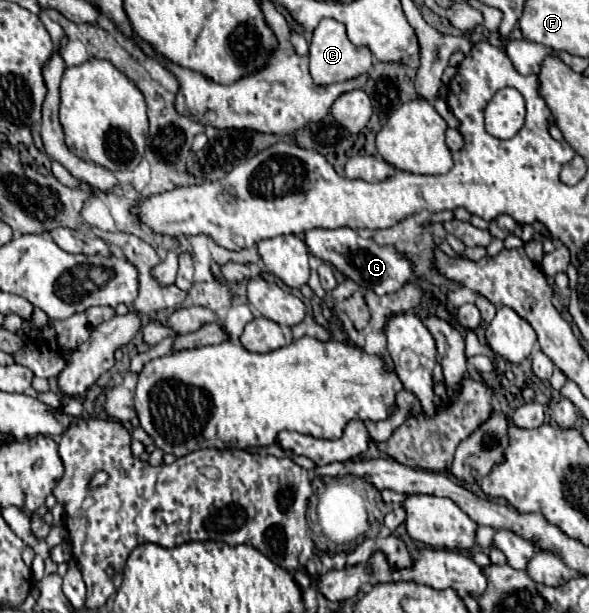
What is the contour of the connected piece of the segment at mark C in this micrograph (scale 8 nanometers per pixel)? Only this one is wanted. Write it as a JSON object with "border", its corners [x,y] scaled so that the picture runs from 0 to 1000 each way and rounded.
{"border":[[[552,29],[542,36],[542,42],[531,52],[531,65],[525,72],[525,117],[542,140],[569,137],[569,134],[586,134],[596,127],[606,127],[633,108],[633,88],[620,75],[603,75],[589,55],[579,36]]]}

